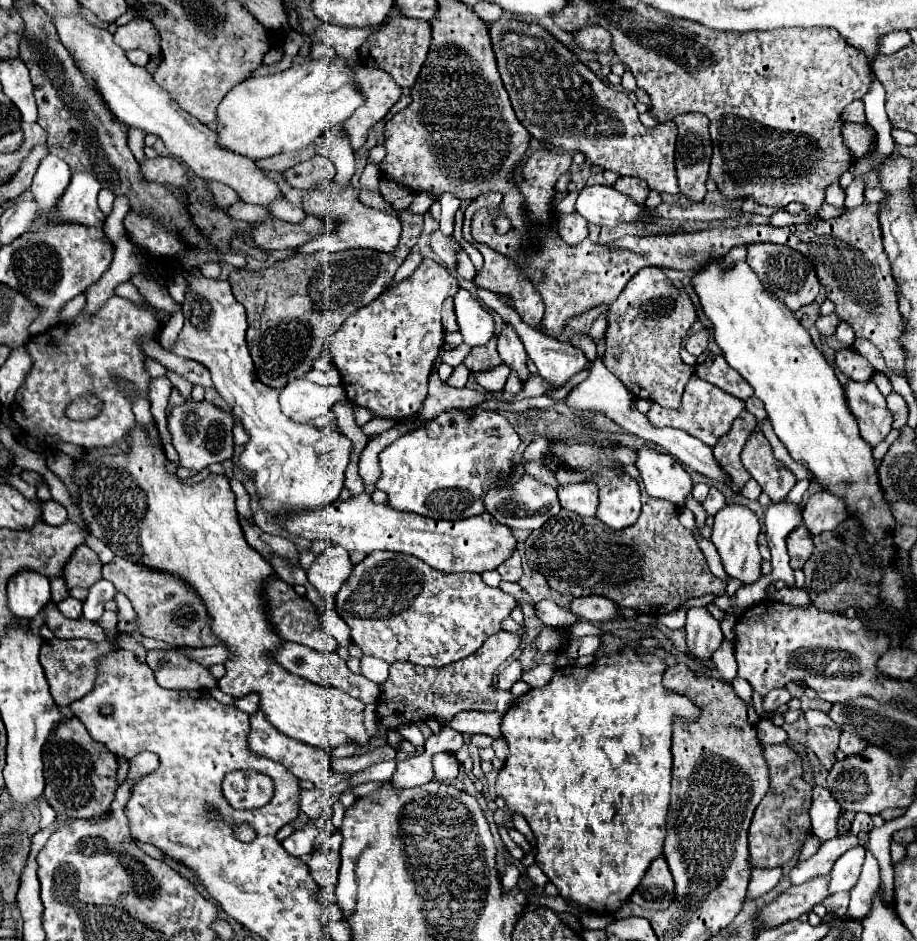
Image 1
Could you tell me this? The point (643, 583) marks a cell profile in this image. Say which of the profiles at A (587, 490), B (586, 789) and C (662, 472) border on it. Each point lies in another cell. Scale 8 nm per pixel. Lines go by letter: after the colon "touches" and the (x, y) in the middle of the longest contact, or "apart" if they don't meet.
A: touches (577, 514)
B: apart
C: touches (666, 500)

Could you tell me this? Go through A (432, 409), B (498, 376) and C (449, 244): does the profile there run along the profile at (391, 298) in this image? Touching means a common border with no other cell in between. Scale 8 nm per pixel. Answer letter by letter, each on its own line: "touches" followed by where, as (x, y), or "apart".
A: touches (427, 391)
B: apart
C: touches (444, 265)

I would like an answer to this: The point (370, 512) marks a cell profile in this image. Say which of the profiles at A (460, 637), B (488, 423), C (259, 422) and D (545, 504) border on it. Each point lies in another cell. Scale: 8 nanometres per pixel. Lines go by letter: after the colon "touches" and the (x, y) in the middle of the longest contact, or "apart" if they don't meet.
A: touches (424, 562)
B: touches (431, 517)
C: touches (309, 511)
D: touches (497, 520)

